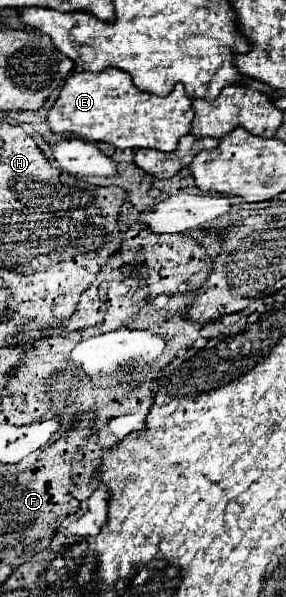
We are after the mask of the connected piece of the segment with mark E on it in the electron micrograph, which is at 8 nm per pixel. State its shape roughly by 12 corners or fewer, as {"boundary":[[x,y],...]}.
{"boundary":[[119,68],[73,72],[53,134],[173,152],[193,120],[183,84],[139,90]]}

